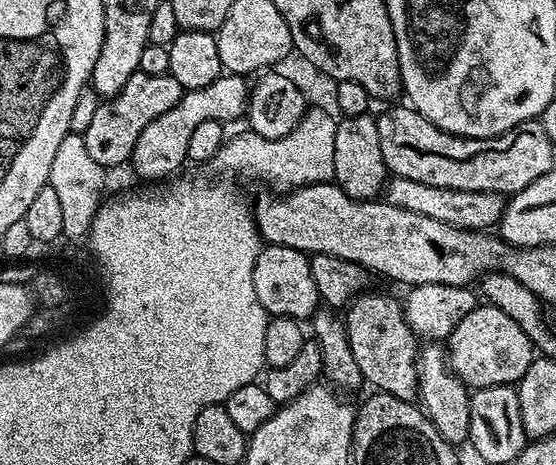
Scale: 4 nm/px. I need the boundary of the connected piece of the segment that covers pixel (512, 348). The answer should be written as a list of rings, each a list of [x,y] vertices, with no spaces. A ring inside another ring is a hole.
[[[477,304],[470,316],[465,316],[446,339],[446,357],[452,371],[463,380],[465,386],[481,390],[519,383],[534,359],[534,347],[526,332],[522,332],[522,328],[518,328],[518,324],[514,324],[502,308]]]

